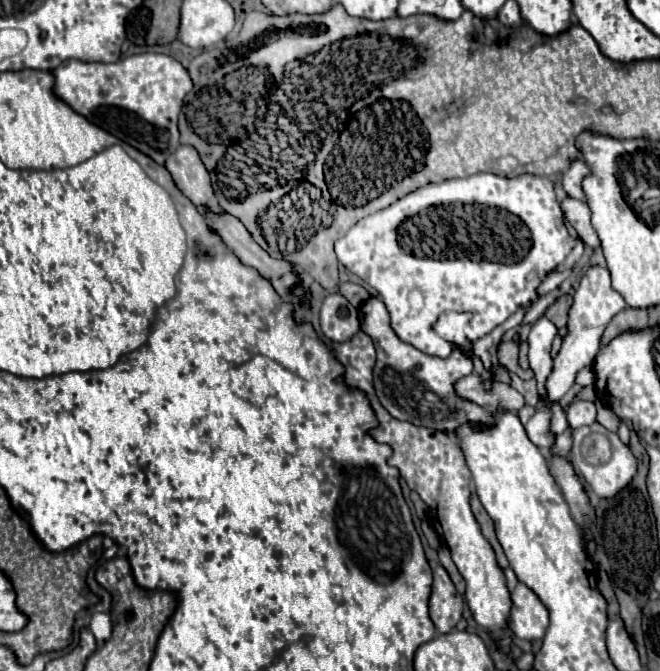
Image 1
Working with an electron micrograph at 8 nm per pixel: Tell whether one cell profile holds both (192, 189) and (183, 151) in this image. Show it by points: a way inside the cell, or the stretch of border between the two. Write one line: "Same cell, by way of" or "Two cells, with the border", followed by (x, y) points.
Same cell, by way of (183, 170)

